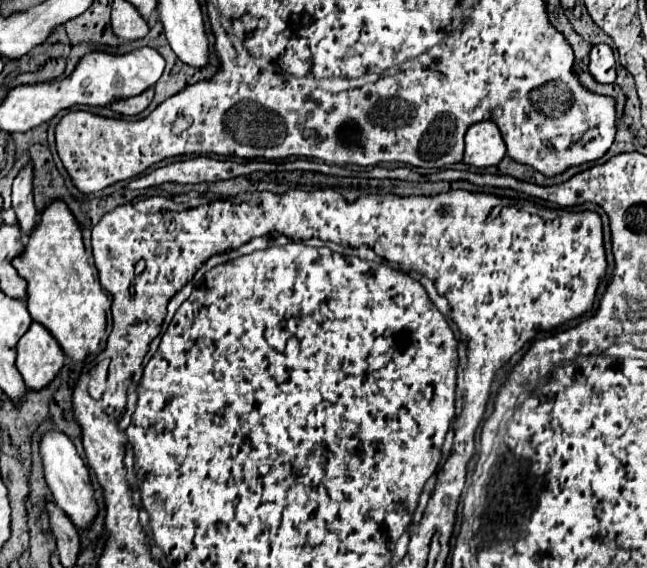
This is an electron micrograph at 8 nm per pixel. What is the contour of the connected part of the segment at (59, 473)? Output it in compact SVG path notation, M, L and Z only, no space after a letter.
M51 430L41 440L41 456L45 466L45 480L47 480L47 486L51 488L53 500L79 530L89 530L91 522L97 516L97 502L93 498L95 490L93 490L93 484L89 482L91 480L89 470L85 468L85 462L77 454L73 442L63 432Z

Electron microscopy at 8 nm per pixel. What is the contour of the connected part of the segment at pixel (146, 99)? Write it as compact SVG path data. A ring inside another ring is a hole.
M153 88L145 90L143 94L139 96L133 96L133 98L127 98L127 100L117 100L111 104L111 110L117 112L117 114L123 114L123 116L137 116L141 114L153 100Z

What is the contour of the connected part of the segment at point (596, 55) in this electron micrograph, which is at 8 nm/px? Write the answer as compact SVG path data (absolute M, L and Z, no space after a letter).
M597 44L589 52L589 74L601 84L615 82L615 56L607 44Z

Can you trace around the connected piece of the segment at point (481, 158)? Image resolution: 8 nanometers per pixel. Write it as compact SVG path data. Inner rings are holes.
M493 122L473 124L465 134L463 162L475 168L497 166L505 158L505 142Z

